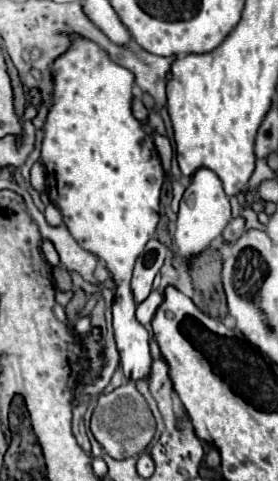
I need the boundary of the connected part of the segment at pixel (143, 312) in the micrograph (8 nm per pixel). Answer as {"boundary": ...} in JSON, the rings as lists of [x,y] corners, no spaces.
{"boundary":[[[153,290],[143,302],[137,304],[137,310],[135,310],[135,318],[141,322],[141,324],[149,324],[151,322],[151,316],[155,314],[155,308],[163,302],[163,294],[159,290]]]}

